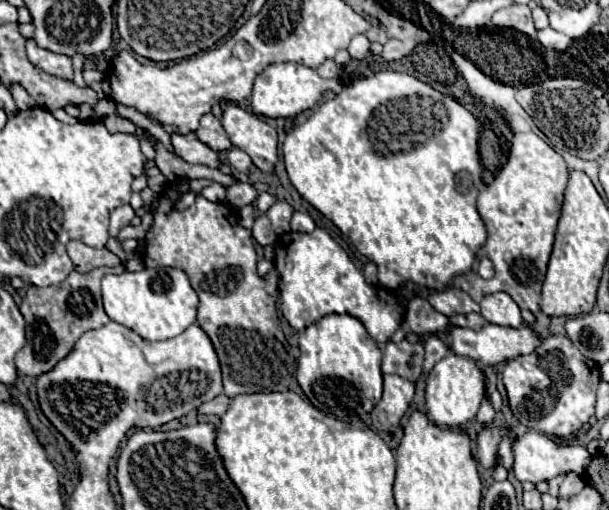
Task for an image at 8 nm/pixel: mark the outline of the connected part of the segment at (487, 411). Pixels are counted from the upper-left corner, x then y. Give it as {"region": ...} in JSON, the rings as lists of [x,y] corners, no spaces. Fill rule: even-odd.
{"region":[[[483,399],[481,409],[479,409],[479,413],[477,413],[475,419],[477,419],[481,425],[491,425],[491,423],[493,423],[493,419],[495,419],[495,411],[493,411],[493,407],[491,407],[491,403],[489,403],[487,399]]]}

